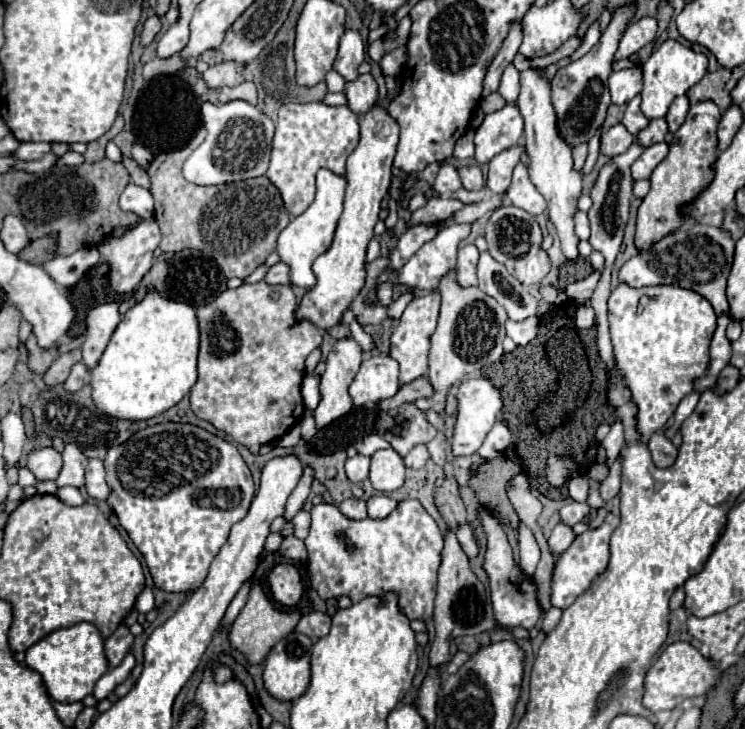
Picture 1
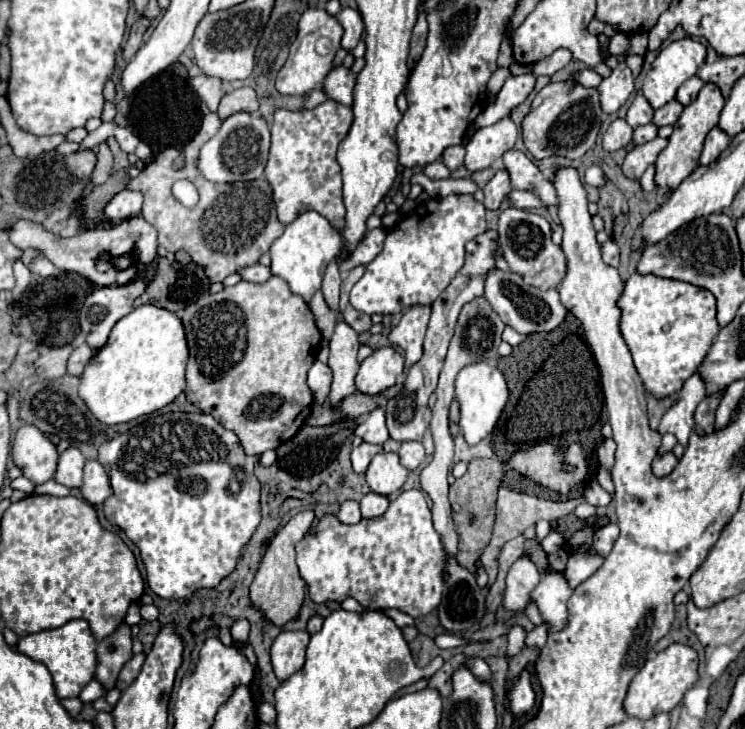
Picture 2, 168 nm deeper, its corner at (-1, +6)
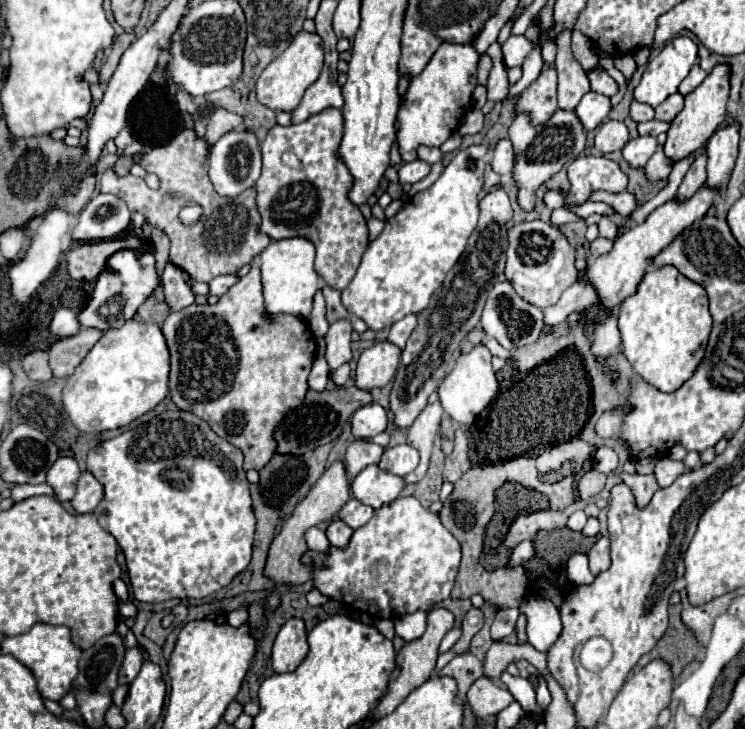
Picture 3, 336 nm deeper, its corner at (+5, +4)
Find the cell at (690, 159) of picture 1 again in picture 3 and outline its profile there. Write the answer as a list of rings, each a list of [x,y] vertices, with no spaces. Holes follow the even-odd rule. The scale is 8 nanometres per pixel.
[[[717,64],[707,74],[707,78],[691,94],[685,96],[685,108],[675,116],[667,132],[667,142],[663,146],[665,154],[673,162],[677,162],[691,152],[701,150],[705,142],[713,136],[713,132],[719,128],[719,124],[725,120],[727,100],[729,100],[729,64]]]

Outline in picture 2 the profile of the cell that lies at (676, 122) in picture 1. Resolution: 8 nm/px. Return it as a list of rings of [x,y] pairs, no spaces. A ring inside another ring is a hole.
[[[697,76],[689,78],[689,80],[683,82],[683,86],[677,90],[677,100],[679,100],[683,106],[691,104],[691,102],[697,98],[699,90],[703,88],[703,84],[705,84],[705,82],[703,82],[701,78],[697,78]]]

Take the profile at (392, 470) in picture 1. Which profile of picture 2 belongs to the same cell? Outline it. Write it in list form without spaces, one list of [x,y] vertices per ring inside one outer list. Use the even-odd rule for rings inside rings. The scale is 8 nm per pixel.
[[[379,452],[371,460],[365,478],[373,492],[391,496],[401,490],[401,486],[407,480],[407,474],[409,474],[409,470],[405,466],[401,466],[399,456],[395,452]]]

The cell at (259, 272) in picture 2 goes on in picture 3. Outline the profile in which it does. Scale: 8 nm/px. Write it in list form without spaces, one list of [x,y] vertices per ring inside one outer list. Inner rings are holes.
[[[229,274],[229,276],[217,276],[209,282],[209,296],[223,296],[239,278]]]

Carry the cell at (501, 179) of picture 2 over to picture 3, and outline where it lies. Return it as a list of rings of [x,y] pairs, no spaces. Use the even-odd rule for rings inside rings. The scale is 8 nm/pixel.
[[[497,188],[489,192],[481,204],[481,214],[475,232],[469,238],[469,244],[457,264],[449,270],[441,294],[437,292],[429,306],[419,312],[419,322],[413,334],[407,340],[407,346],[401,356],[401,366],[395,376],[393,392],[391,392],[391,410],[395,414],[395,424],[409,428],[419,412],[427,406],[427,398],[437,390],[449,368],[453,366],[457,352],[461,348],[461,340],[479,324],[485,296],[489,288],[493,288],[495,278],[505,270],[505,248],[507,248],[507,226],[513,218],[511,202],[507,194]],[[501,226],[501,228],[499,228]]]

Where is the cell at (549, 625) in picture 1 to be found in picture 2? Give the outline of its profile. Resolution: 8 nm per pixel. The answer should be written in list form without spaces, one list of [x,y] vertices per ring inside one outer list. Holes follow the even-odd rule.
[[[543,622],[543,624],[535,626],[535,628],[527,634],[525,644],[527,644],[527,646],[543,648],[543,646],[545,646],[545,642],[547,642],[547,636],[549,636],[549,624],[547,624],[547,622]]]

